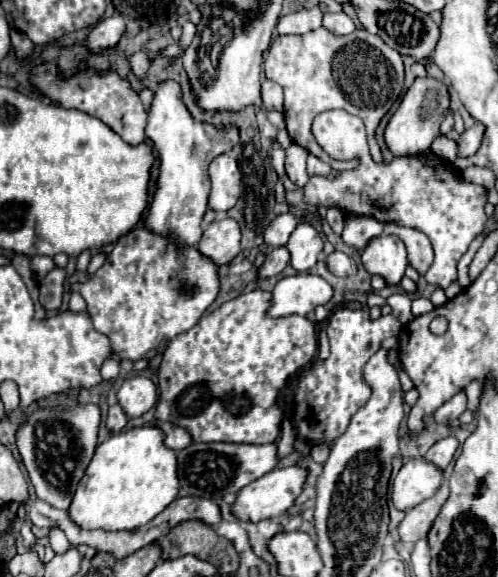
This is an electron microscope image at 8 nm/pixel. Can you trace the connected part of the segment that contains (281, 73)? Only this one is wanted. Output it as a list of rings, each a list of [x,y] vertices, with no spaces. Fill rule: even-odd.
[[[325,27],[305,35],[281,35],[277,41],[273,41],[265,57],[265,75],[267,79],[279,83],[285,91],[285,121],[293,143],[305,147],[309,153],[329,163],[339,173],[355,169],[359,164],[358,159],[331,161],[331,157],[327,157],[311,137],[311,121],[317,113],[327,109],[345,109],[347,113],[363,119],[371,157],[375,163],[383,161],[373,133],[383,115],[401,95],[403,59],[399,53],[395,53],[395,49],[383,45],[379,37],[367,33],[365,29],[357,29],[345,37],[335,37]]]

